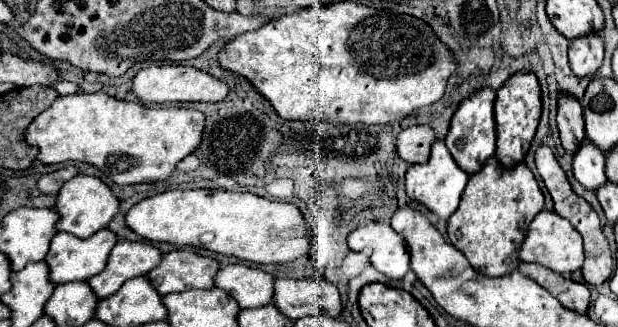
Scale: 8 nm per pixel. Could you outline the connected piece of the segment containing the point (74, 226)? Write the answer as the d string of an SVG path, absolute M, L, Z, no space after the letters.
M79 174L61 186L61 192L57 192L57 196L55 196L55 210L59 214L57 230L69 232L77 238L87 238L109 224L109 220L119 210L119 200L113 196L109 186L103 184L99 178Z

